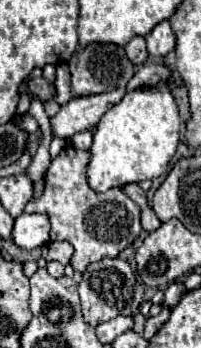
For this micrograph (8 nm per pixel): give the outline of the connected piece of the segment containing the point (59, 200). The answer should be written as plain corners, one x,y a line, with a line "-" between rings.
67,145
57,159
51,161
45,175
47,185
39,199
31,199
25,207
25,213
45,213
51,221
51,239
69,241
75,247
71,265
75,271
85,271
89,263
103,257
117,257
125,247
137,241
141,233
139,225
139,205
127,197
123,189
109,189
107,193
95,193
87,185
87,167
89,153

